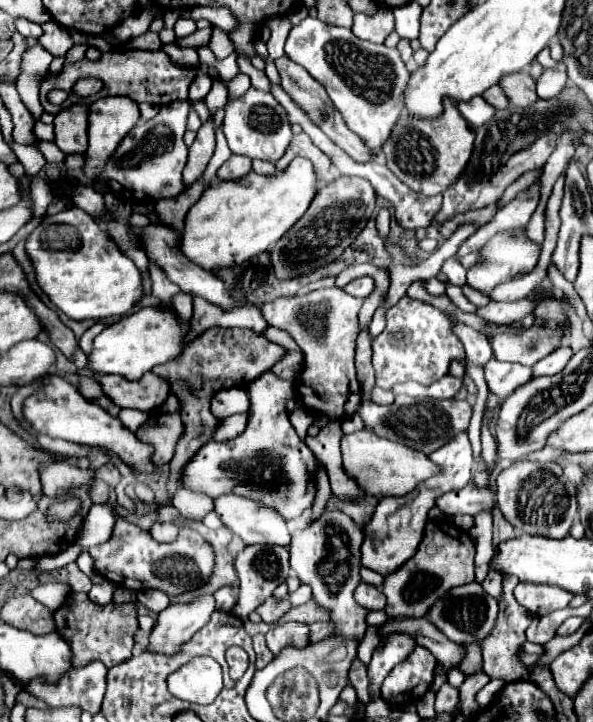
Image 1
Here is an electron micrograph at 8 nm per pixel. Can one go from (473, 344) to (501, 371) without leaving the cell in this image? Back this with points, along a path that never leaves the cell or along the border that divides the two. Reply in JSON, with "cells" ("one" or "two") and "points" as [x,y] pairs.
{"cells":"two","points":[[489,391],[483,367],[491,359],[494,358]]}

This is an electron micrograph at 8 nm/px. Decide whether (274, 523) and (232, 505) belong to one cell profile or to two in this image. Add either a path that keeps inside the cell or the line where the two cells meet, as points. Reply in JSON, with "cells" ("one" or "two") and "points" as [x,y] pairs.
{"cells":"one","points":[[253,517]]}

